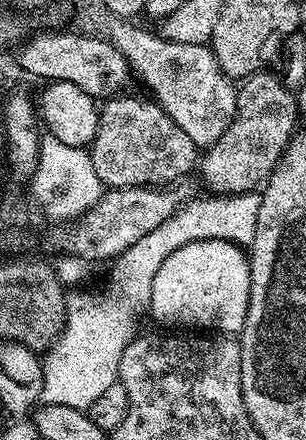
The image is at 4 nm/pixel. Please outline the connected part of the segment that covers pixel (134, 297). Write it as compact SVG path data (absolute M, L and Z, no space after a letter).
M257 192L248 194L235 194L232 196L205 196L209 198L200 198L195 196L191 198L184 206L181 206L169 220L163 220L163 224L159 224L159 228L155 228L152 232L147 232L147 236L143 236L143 240L135 240L135 244L131 244L131 248L127 248L127 252L123 252L112 263L113 271L110 272L109 278L113 283L110 284L109 290L103 294L73 294L70 293L65 300L65 327L62 328L61 334L54 341L48 350L44 351L42 361L43 372L43 388L40 401L46 406L51 404L63 404L67 408L75 408L76 410L88 411L91 404L95 404L95 400L99 400L99 396L103 396L103 392L107 392L107 388L111 388L111 384L119 381L119 360L123 356L125 346L130 338L134 335L133 324L137 318L137 313L143 308L148 307L149 297L151 296L151 284L155 280L155 272L159 272L159 264L163 264L163 260L167 260L167 256L171 256L171 252L179 252L179 248L183 248L183 244L191 244L199 240L227 240L235 243L236 246L248 248L255 240L255 224L259 224L259 208L261 207L261 195Z

